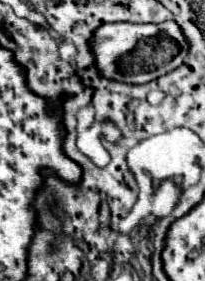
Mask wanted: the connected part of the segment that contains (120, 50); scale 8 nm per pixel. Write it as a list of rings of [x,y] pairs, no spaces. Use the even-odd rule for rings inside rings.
[[[175,21],[163,23],[105,23],[95,31],[91,49],[97,59],[99,71],[107,79],[117,79],[123,83],[149,83],[179,65],[185,63],[189,55],[189,41],[183,29]]]

